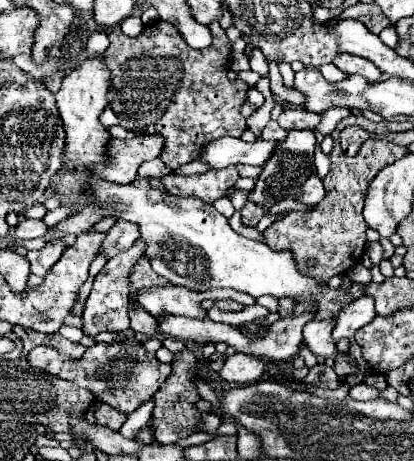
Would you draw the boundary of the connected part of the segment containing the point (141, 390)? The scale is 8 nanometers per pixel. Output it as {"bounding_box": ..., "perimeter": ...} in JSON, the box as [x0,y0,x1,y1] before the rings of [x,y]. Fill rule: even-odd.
{"bounding_box":[28,338,172,414],"perimeter":[[[126,338],[112,344],[96,343],[84,352],[80,360],[72,360],[50,346],[36,346],[28,354],[28,362],[38,372],[72,380],[80,388],[90,390],[98,402],[106,402],[122,414],[130,414],[148,398],[152,398],[172,372],[172,368],[159,362],[154,353],[144,351],[142,343],[136,338]],[[110,345],[119,345],[119,350],[116,348],[114,352],[110,352]]]}

